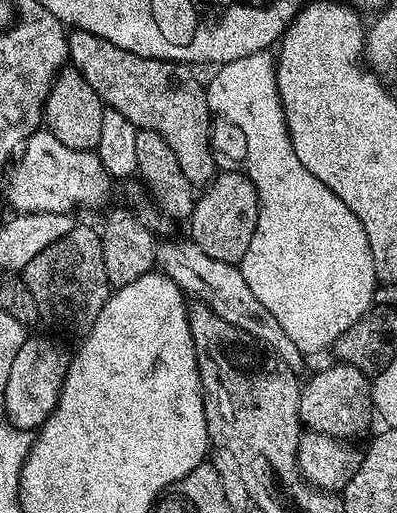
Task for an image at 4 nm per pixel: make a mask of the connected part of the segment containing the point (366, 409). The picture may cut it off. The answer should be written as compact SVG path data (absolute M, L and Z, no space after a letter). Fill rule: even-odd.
M331 363L320 369L309 381L303 382L300 391L300 423L305 430L341 439L360 437L374 421L372 407L372 381L369 374L358 367Z

